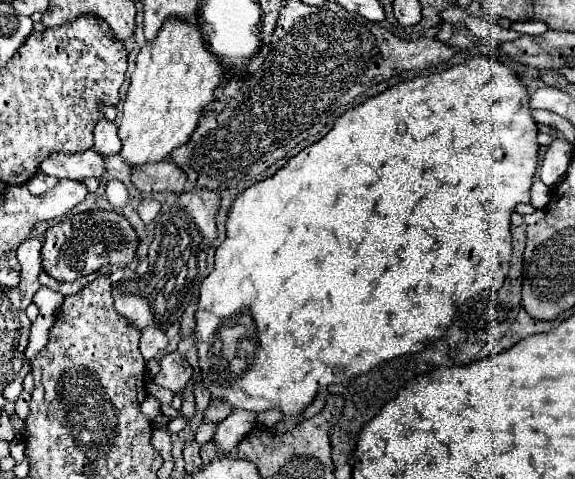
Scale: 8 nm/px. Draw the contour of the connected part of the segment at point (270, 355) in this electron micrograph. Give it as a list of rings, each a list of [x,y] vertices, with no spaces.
[[[475,56],[463,64],[457,64],[457,66],[451,66],[439,74],[429,74],[429,76],[417,76],[417,78],[411,78],[407,82],[401,82],[393,88],[387,88],[371,98],[367,98],[363,104],[347,110],[343,116],[339,116],[331,128],[331,132],[327,132],[321,140],[317,140],[315,144],[307,146],[305,150],[301,150],[295,158],[291,158],[277,174],[273,174],[271,178],[263,180],[263,182],[257,182],[253,184],[251,188],[247,188],[245,192],[241,192],[231,208],[229,208],[229,214],[227,214],[227,222],[225,222],[225,228],[227,228],[227,236],[225,240],[217,246],[215,250],[215,266],[211,270],[211,274],[203,280],[201,284],[201,296],[199,296],[199,306],[197,306],[197,312],[195,312],[195,330],[193,330],[193,338],[195,338],[195,346],[197,346],[197,356],[199,356],[199,368],[201,368],[201,382],[203,386],[209,390],[211,394],[211,400],[219,400],[219,402],[225,402],[229,404],[233,410],[251,410],[251,412],[267,412],[267,410],[279,410],[283,412],[283,416],[289,416],[289,414],[301,414],[309,404],[311,400],[317,396],[319,388],[327,388],[331,384],[341,384],[353,376],[359,376],[359,374],[367,374],[371,372],[375,366],[387,362],[387,360],[393,360],[393,358],[399,358],[403,354],[417,354],[417,352],[423,352],[423,348],[429,344],[429,342],[435,342],[439,340],[451,326],[453,322],[453,316],[457,312],[459,306],[463,306],[469,298],[473,298],[475,294],[479,294],[481,290],[489,290],[489,288],[495,288],[499,290],[507,278],[507,272],[509,272],[509,260],[511,260],[511,214],[515,210],[515,206],[519,202],[529,202],[529,188],[531,188],[531,182],[533,182],[533,176],[535,176],[535,170],[537,170],[537,152],[539,152],[539,144],[537,144],[537,124],[531,116],[531,110],[529,110],[529,92],[527,88],[519,82],[517,74],[513,70],[509,70],[505,64],[493,60],[493,58],[487,58],[487,56]]]

